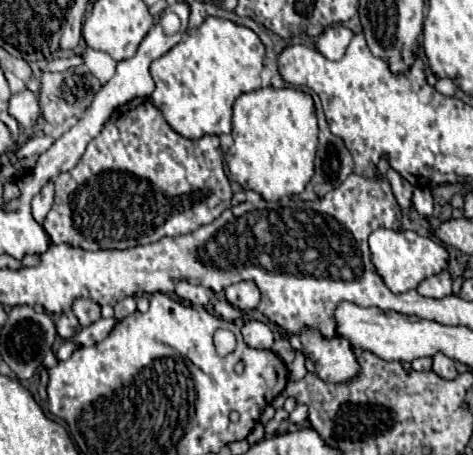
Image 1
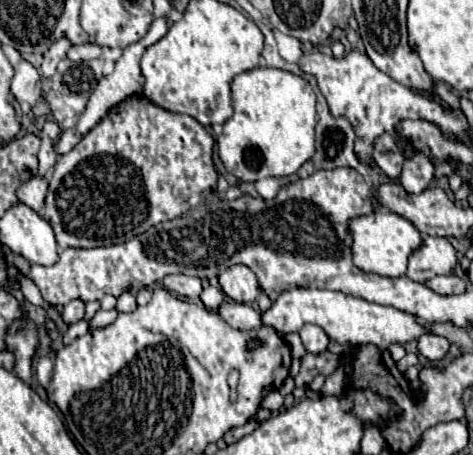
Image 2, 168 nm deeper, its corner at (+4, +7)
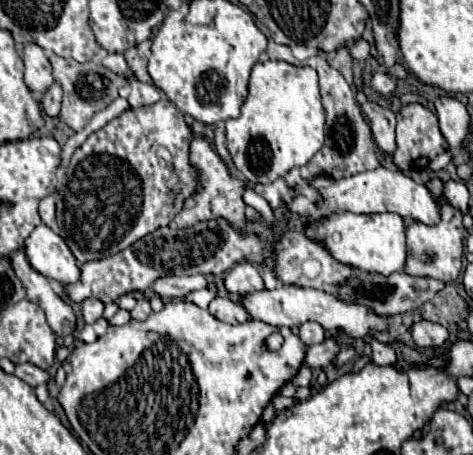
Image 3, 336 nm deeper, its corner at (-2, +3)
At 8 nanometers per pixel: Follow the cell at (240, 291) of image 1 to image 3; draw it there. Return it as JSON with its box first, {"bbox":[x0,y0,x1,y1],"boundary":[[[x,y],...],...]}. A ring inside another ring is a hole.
{"bbox":[224,261,264,295],"boundary":[[[244,261],[244,263],[238,263],[234,265],[226,275],[224,275],[224,285],[228,289],[230,295],[248,295],[248,293],[254,293],[254,291],[262,291],[264,289],[264,281],[258,273],[258,269]]]}

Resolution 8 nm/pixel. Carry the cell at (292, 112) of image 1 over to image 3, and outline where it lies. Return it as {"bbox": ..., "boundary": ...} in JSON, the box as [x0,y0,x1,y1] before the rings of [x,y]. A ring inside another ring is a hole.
{"bbox":[226,61,324,185],"boundary":[[[260,61],[250,75],[248,97],[238,119],[226,121],[226,147],[236,169],[250,185],[272,183],[294,167],[304,167],[324,145],[324,109],[318,93],[318,75],[310,67],[294,67],[284,61]]]}

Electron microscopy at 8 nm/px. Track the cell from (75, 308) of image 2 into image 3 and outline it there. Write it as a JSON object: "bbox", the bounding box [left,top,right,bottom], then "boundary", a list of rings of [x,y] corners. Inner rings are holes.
{"bbox":[82,299,104,323],"boundary":[[[84,299],[84,301],[82,301],[82,315],[84,315],[84,321],[86,321],[86,323],[94,323],[96,319],[102,317],[102,309],[104,309],[104,303],[102,303],[102,301]]]}

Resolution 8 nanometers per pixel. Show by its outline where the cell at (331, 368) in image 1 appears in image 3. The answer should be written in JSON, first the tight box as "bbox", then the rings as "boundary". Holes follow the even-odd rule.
{"bbox":[300,321,326,345],"boundary":[[[308,321],[300,327],[300,339],[304,345],[316,345],[316,343],[324,341],[326,337],[324,337],[324,329],[318,323]]]}

